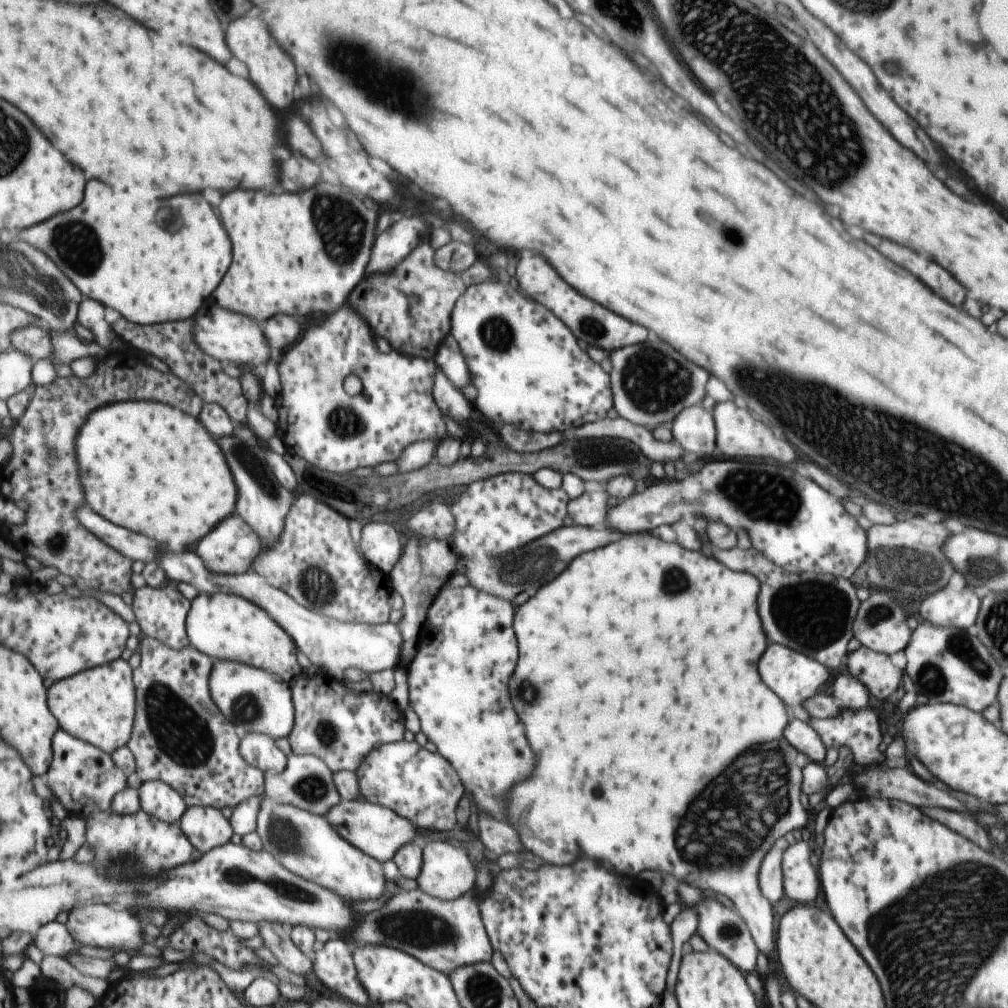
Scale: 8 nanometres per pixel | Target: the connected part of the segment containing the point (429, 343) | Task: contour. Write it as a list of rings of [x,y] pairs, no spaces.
[[[423,242],[411,252],[409,258],[405,258],[403,262],[399,262],[399,266],[391,270],[391,276],[387,272],[375,274],[375,278],[363,278],[363,282],[349,298],[355,310],[359,310],[361,318],[367,318],[369,326],[375,328],[375,334],[391,342],[393,350],[431,360],[435,358],[441,338],[451,336],[449,328],[455,300],[475,282],[483,282],[489,276],[489,268],[481,262],[475,262],[471,268],[461,272],[445,272],[433,263],[433,253],[433,248]]]

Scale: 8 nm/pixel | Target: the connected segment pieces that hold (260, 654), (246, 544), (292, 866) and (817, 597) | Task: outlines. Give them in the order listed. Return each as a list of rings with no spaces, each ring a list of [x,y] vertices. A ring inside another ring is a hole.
[[[200,593],[192,601],[187,618],[191,645],[214,660],[233,661],[265,670],[286,681],[299,669],[298,646],[282,623],[242,596],[227,593]]]
[[[237,512],[231,518],[227,518],[227,522],[223,522],[223,526],[217,526],[215,534],[207,534],[195,546],[197,556],[203,558],[209,572],[213,572],[213,574],[229,574],[229,576],[255,572],[255,560],[259,558],[262,549],[261,536]]]
[[[265,798],[257,820],[257,834],[263,840],[264,850],[278,858],[291,872],[317,882],[351,902],[377,900],[385,892],[385,878],[378,859],[371,858],[343,838],[323,815]]]
[[[711,542],[707,549],[712,557],[718,559],[729,570],[743,570],[755,574],[763,582],[763,594],[759,594],[759,614],[763,614],[763,630],[771,643],[790,647],[809,658],[815,658],[835,673],[845,654],[845,644],[851,638],[849,628],[849,594],[833,588],[833,575],[791,573],[777,564],[767,562],[765,555],[753,548],[719,550]],[[835,624],[835,626],[833,626]]]

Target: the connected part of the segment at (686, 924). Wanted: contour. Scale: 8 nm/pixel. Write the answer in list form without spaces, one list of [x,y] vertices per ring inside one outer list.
[[[685,908],[675,916],[671,922],[671,936],[673,936],[673,958],[671,958],[671,974],[665,974],[665,992],[673,993],[681,958],[681,944],[695,933],[697,918],[693,908]]]

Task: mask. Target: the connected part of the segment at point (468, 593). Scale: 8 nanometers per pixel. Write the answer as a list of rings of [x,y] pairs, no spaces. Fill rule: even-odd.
[[[444,584],[427,610],[418,634],[417,652],[407,666],[409,705],[417,715],[420,731],[435,745],[436,752],[458,771],[474,813],[485,812],[497,820],[503,820],[503,794],[511,782],[515,784],[527,778],[533,768],[533,752],[525,742],[523,726],[507,698],[507,680],[518,653],[512,629],[515,612],[517,608],[501,597],[469,585],[451,588]]]

